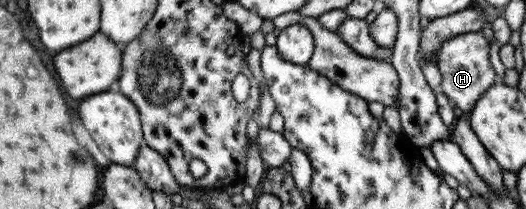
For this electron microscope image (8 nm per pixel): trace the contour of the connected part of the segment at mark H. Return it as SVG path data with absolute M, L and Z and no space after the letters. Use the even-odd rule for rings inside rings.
M474 31L450 37L434 52L432 60L441 76L440 88L457 113L468 114L478 97L494 83L494 70L488 61L488 45L484 35Z

